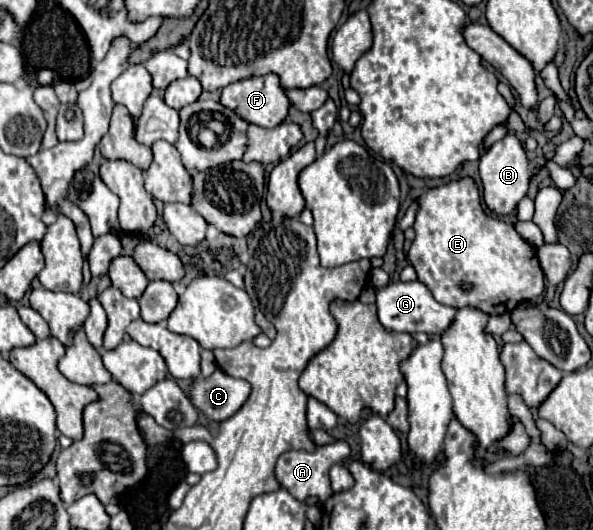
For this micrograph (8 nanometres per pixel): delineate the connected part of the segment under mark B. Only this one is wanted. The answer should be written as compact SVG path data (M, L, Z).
M507 132L501 140L497 140L489 152L485 152L481 156L481 164L479 164L479 172L481 172L481 180L483 180L483 198L485 204L497 212L497 214L511 214L515 210L515 206L519 204L519 200L527 194L529 188L529 162L527 162L527 154L523 148L523 142L517 138L517 134Z

